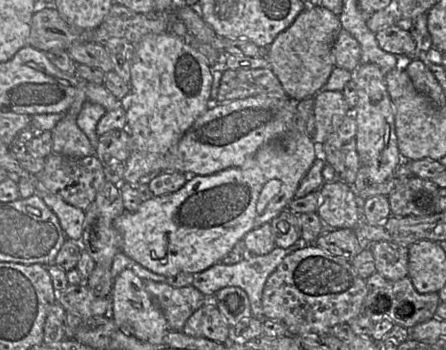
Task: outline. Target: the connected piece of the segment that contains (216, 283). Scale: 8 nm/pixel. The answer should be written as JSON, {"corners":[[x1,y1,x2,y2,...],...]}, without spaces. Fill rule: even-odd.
{"corners":[[300,239,299,242,290,246,289,248,280,248,276,246,270,253,266,255,250,254,247,250,247,253,242,255,243,258,236,264,227,265,219,262,200,273,195,273,192,285,204,295,215,294,218,290,224,287,237,286,247,294,251,305,252,316,256,317,257,319,264,320,262,294,266,280,287,255,307,246,307,244,307,242]]}

